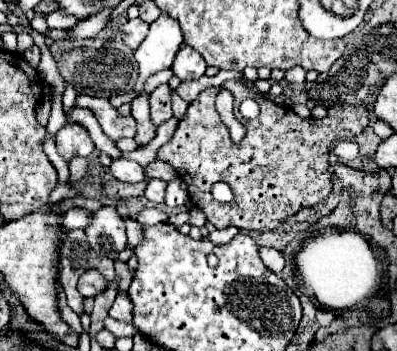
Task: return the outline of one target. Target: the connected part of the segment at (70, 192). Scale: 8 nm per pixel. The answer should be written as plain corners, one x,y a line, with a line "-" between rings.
71,184
56,185
55,189
49,195
49,204
55,204
66,198
74,198
79,195
78,190
76,190

